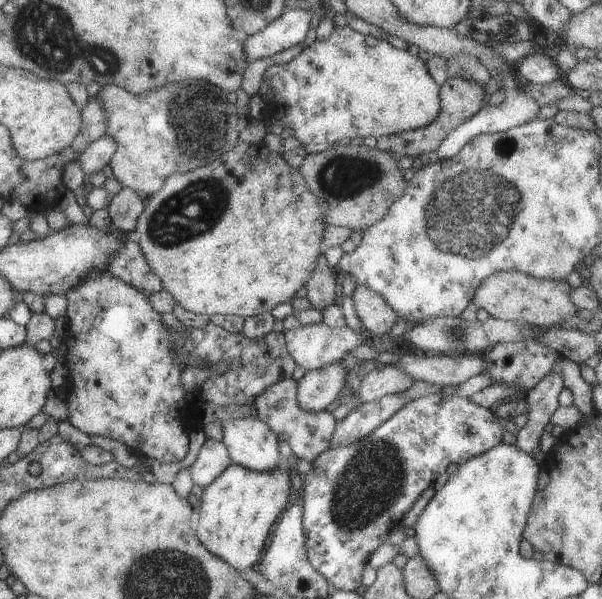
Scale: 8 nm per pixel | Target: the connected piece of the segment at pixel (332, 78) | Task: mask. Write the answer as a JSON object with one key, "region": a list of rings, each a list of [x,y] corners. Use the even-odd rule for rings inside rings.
{"region":[[[334,26],[331,35],[328,35],[325,39],[316,39],[315,43],[311,43],[309,47],[303,49],[297,57],[289,61],[286,65],[271,65],[265,70],[262,81],[265,81],[267,85],[271,85],[271,89],[273,89],[273,99],[271,99],[270,104],[266,105],[263,111],[262,119],[266,127],[269,125],[269,120],[278,116],[279,123],[282,123],[285,129],[295,131],[294,137],[306,147],[308,153],[325,151],[328,147],[339,144],[339,141],[345,139],[345,137],[353,140],[373,136],[378,140],[383,136],[387,137],[388,135],[419,129],[433,123],[433,120],[437,119],[437,115],[439,115],[439,110],[441,109],[440,85],[431,77],[426,62],[419,58],[419,56],[412,55],[408,50],[395,48],[387,40],[377,39],[373,35],[365,35],[353,30],[349,26]]]}

